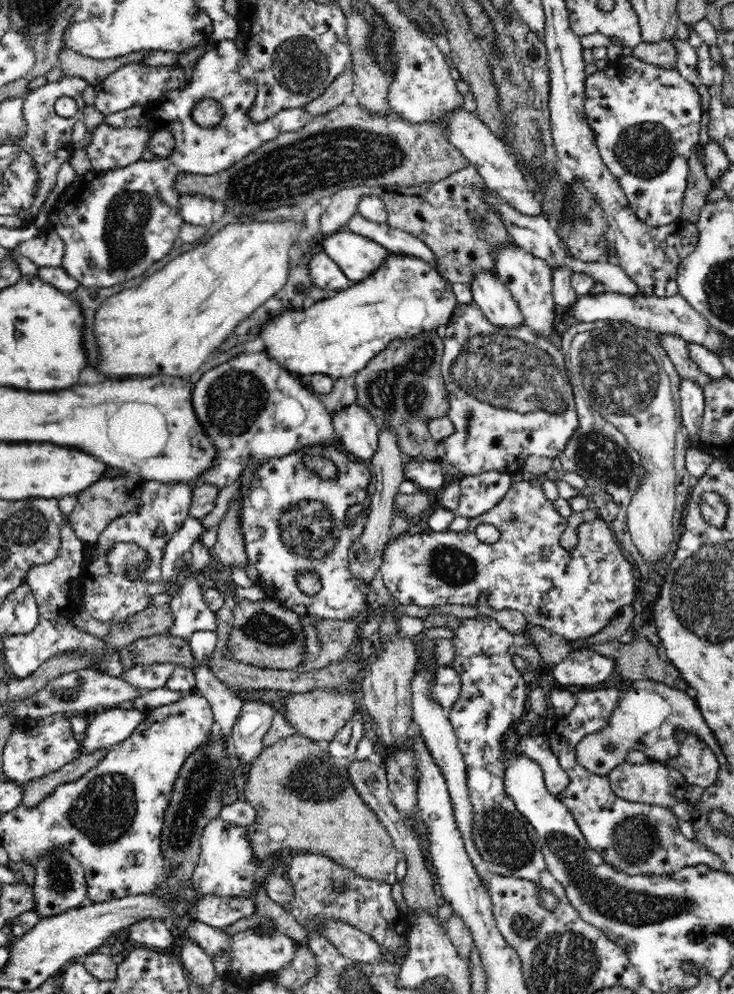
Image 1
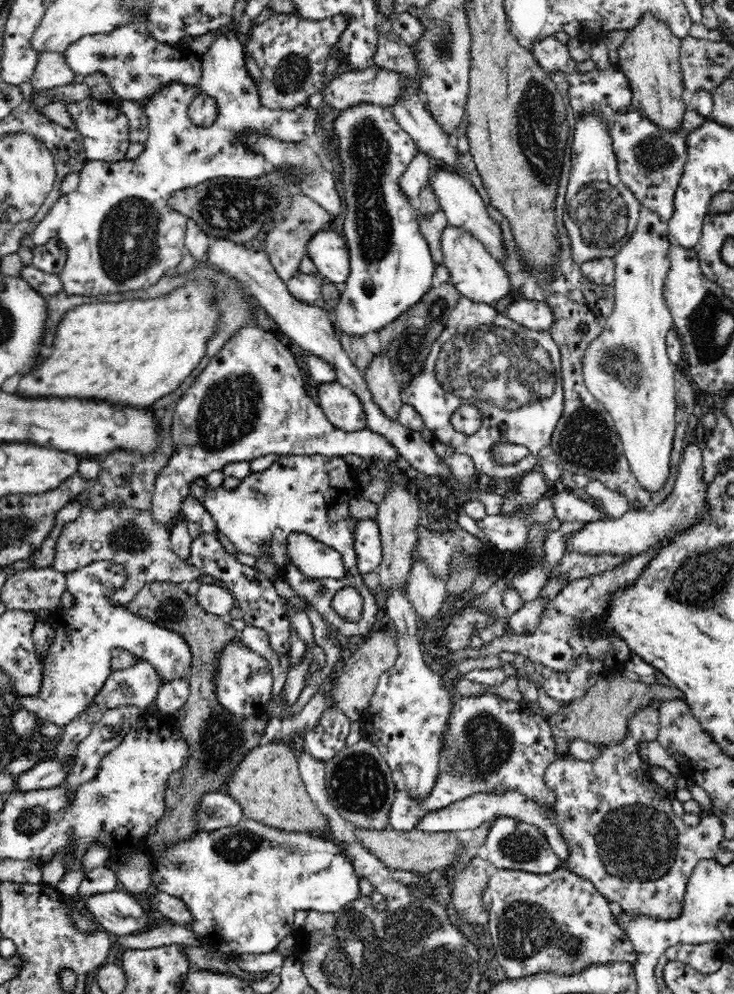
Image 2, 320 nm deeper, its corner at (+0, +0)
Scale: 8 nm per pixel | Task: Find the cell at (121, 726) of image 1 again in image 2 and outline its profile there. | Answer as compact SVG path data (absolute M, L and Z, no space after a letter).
M45 758L30 767L22 774L16 775L15 781L17 790L26 792L38 789L56 788L63 785L65 778L70 772L72 758L68 758L66 762L62 762L59 758Z

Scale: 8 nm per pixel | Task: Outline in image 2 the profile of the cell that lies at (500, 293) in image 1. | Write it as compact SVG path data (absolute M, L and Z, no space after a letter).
M449 224L441 236L441 249L444 254L444 265L449 270L448 282L456 287L461 296L490 305L510 292L510 279L499 261L488 253L478 239L466 234L466 231Z

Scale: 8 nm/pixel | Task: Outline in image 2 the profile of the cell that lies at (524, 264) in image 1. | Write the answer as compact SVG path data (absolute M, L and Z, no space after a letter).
M443 168L433 169L430 175L432 176L432 187L434 193L436 193L439 209L445 212L449 224L458 227L459 230L466 231L466 234L470 234L471 238L478 239L478 242L486 247L488 253L494 256L495 260L498 260L500 264L504 264L506 253L502 244L502 231L498 223L486 213L485 204L474 185L470 184L466 177L445 171Z

